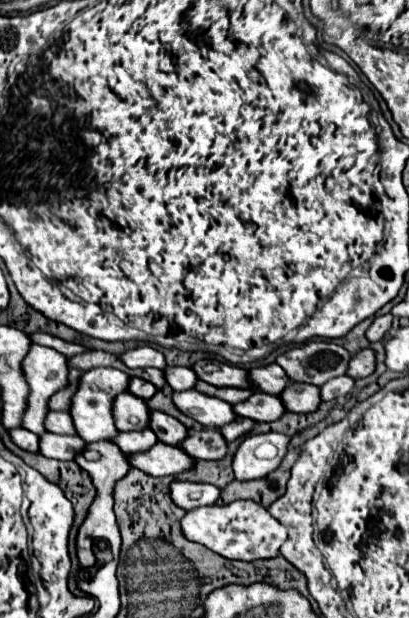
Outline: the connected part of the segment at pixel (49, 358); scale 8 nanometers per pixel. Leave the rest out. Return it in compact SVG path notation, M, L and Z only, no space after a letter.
M33 344L23 360L23 372L25 378L31 386L31 394L29 394L29 404L27 404L27 412L23 418L23 428L37 432L39 436L47 432L45 428L45 416L49 414L49 398L59 392L59 388L65 388L65 384L69 384L69 358L61 352L55 352L53 348L47 346L37 346Z

